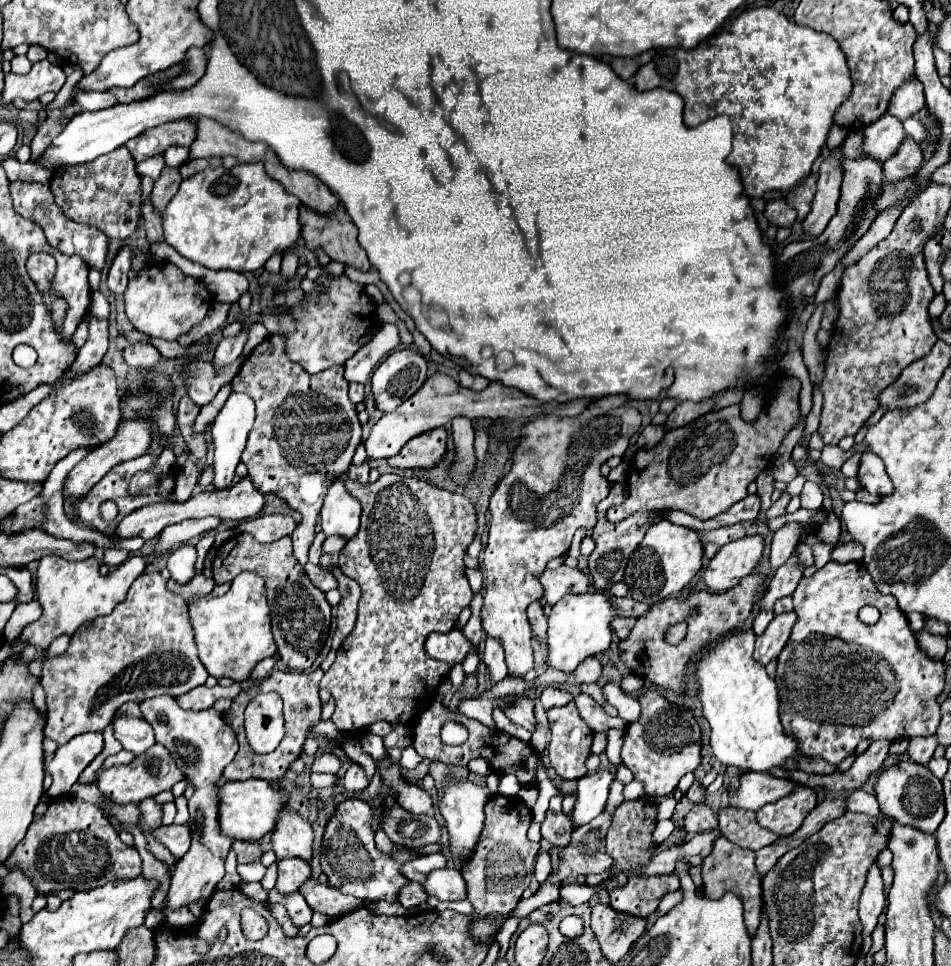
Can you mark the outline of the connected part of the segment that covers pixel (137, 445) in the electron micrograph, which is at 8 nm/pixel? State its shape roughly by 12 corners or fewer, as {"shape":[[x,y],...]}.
{"shape":[[122,420],[66,476],[62,496],[80,498],[116,464],[150,446],[150,422]]}

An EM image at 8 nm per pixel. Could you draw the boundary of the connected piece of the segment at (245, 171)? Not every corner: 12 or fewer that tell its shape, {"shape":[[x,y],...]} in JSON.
{"shape":[[264,164],[206,168],[162,212],[164,240],[254,272],[300,236]]}

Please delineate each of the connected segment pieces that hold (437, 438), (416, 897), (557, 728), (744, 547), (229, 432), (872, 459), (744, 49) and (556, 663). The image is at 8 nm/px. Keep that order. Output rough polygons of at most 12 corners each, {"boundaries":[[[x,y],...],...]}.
{"boundaries":[[[444,428],[428,430],[392,458],[396,468],[434,468],[448,450]],[[416,882],[400,888],[404,908],[420,906],[428,894]],[[574,702],[550,708],[552,768],[562,780],[588,774],[592,730]],[[764,540],[722,546],[704,570],[710,592],[734,588],[760,562]],[[230,394],[212,424],[214,490],[232,486],[254,402]],[[862,454],[858,482],[870,494],[894,492],[884,462]],[[774,8],[658,50],[688,126],[728,114],[750,198],[810,174],[852,92],[836,40]],[[604,592],[566,594],[548,616],[548,668],[572,674],[612,642]]]}

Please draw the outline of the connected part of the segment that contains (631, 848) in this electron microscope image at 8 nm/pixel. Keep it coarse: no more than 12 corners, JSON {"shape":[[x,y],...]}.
{"shape":[[622,802],[606,838],[612,874],[648,864],[656,802]]}

